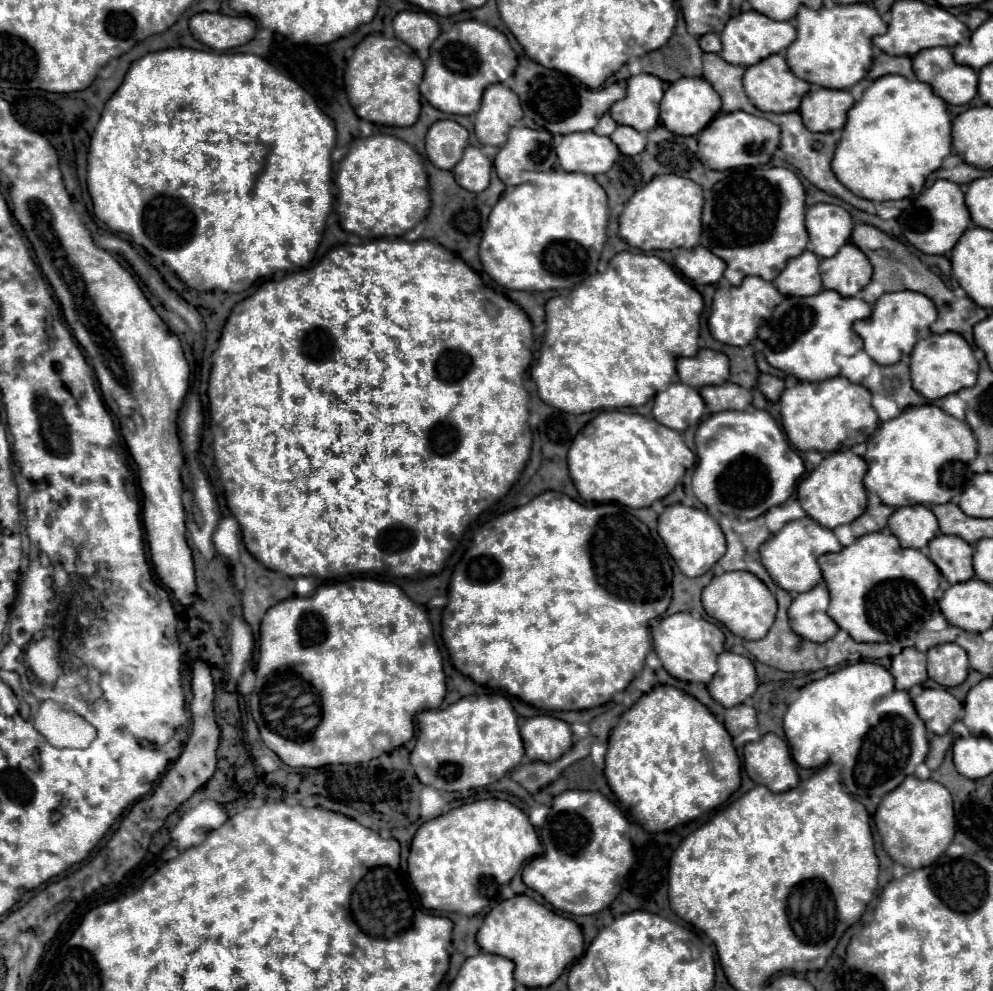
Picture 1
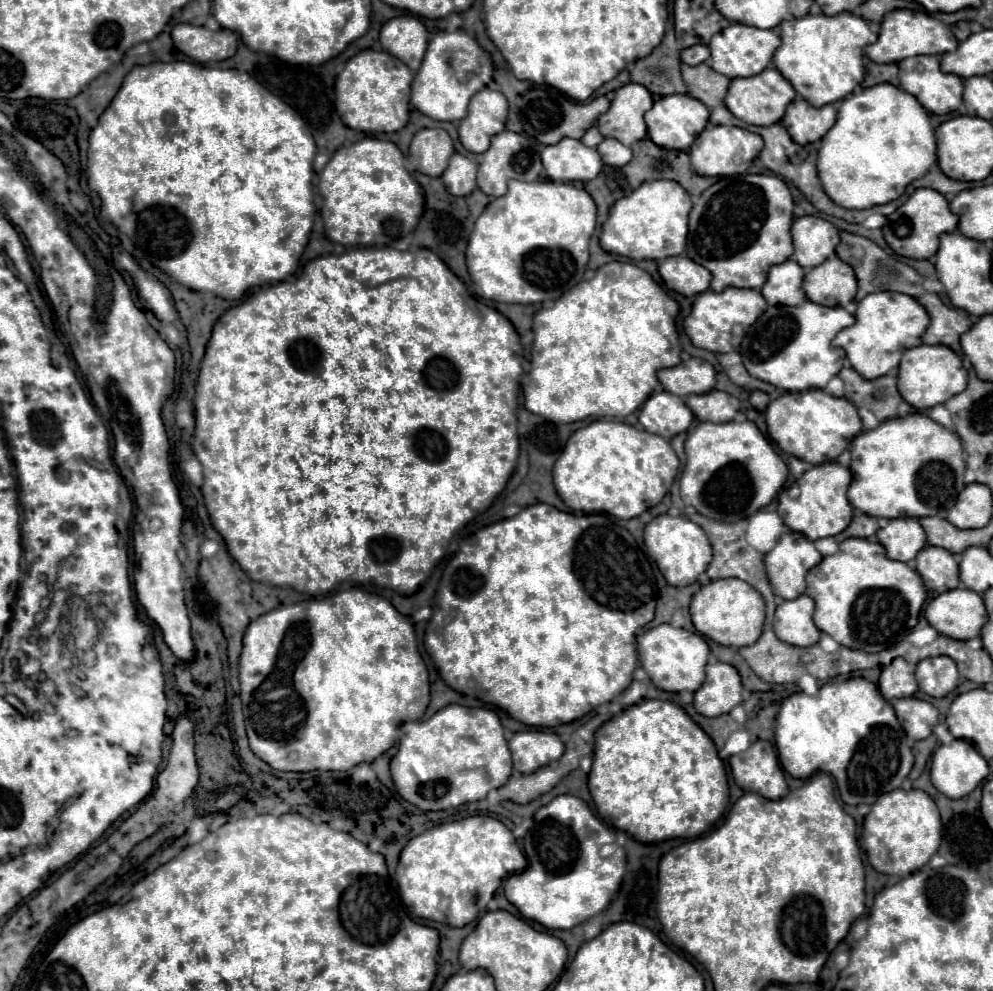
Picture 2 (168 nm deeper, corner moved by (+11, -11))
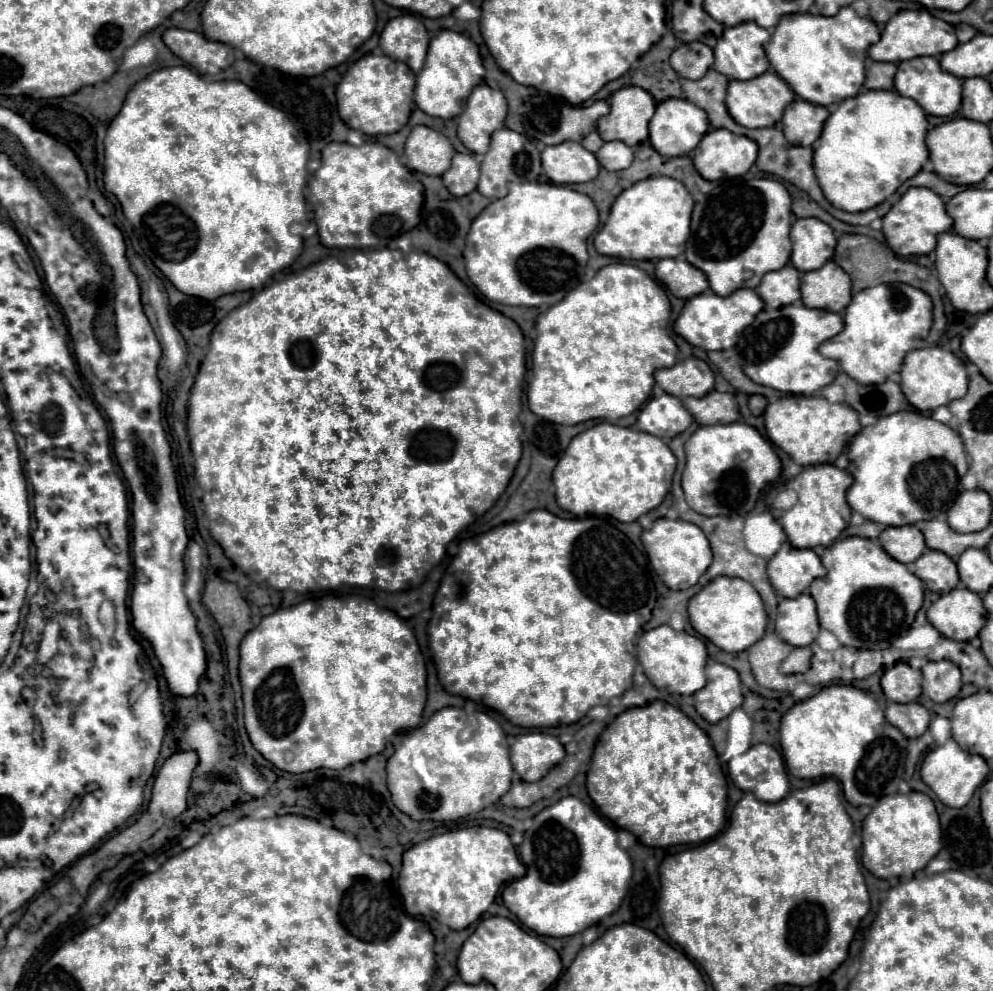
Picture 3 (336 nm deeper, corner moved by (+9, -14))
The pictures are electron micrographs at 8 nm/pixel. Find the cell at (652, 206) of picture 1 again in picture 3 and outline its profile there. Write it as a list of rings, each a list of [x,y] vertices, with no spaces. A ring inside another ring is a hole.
[[[668,176],[640,180],[622,190],[616,198],[606,224],[594,236],[594,248],[604,256],[618,256],[624,260],[676,258],[686,248],[692,208],[694,200],[682,182]]]

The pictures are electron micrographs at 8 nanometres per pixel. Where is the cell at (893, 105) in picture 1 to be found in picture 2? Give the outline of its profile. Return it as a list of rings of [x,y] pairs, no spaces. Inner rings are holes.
[[[880,83],[846,97],[834,127],[818,151],[818,175],[826,195],[846,209],[870,209],[896,201],[908,183],[922,179],[936,163],[936,137],[928,113],[914,95]]]

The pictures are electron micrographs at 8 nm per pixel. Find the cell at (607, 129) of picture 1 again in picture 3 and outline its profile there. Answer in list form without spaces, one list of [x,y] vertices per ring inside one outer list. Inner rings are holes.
[[[594,130],[594,132],[590,132],[584,140],[582,140],[582,146],[586,148],[586,150],[590,150],[590,152],[596,152],[596,150],[600,150],[600,146],[604,144],[604,140],[598,136],[598,132]]]

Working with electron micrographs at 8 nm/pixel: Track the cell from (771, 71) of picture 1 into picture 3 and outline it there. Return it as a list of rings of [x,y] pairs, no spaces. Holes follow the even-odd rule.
[[[768,70],[766,74],[760,74],[758,78],[746,80],[746,82],[730,82],[726,92],[726,108],[730,110],[730,116],[744,128],[764,128],[774,126],[782,118],[782,110],[794,100],[794,92],[778,74]]]

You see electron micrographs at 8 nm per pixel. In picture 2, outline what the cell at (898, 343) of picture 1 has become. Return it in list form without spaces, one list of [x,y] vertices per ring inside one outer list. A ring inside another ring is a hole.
[[[892,291],[866,295],[858,303],[854,317],[856,323],[838,331],[832,339],[832,345],[842,347],[846,351],[848,361],[864,379],[876,379],[896,369],[902,359],[902,353],[922,343],[922,335],[930,323],[926,309],[914,297]]]

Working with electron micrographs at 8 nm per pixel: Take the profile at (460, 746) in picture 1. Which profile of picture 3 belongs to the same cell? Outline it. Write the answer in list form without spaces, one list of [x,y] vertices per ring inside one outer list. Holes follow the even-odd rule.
[[[450,706],[434,712],[426,724],[406,734],[396,752],[388,758],[386,784],[394,806],[412,820],[458,820],[498,802],[510,790],[512,772],[508,742],[502,726],[484,712],[466,714],[462,708]]]

